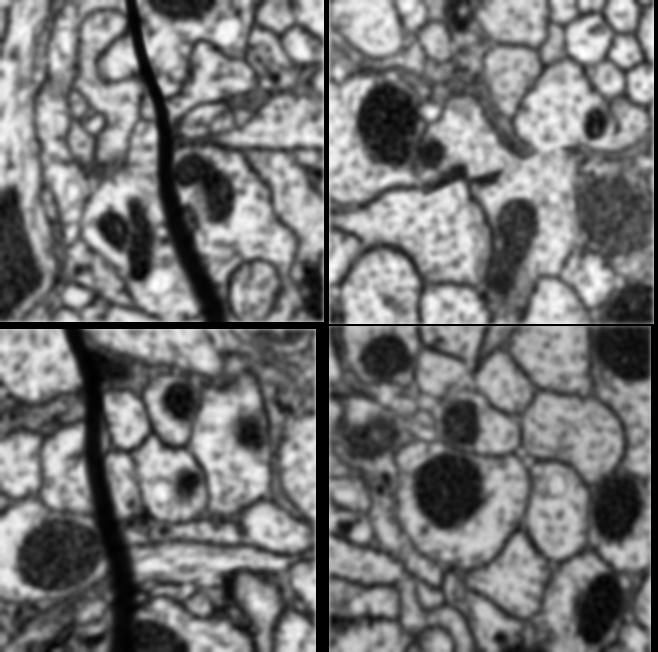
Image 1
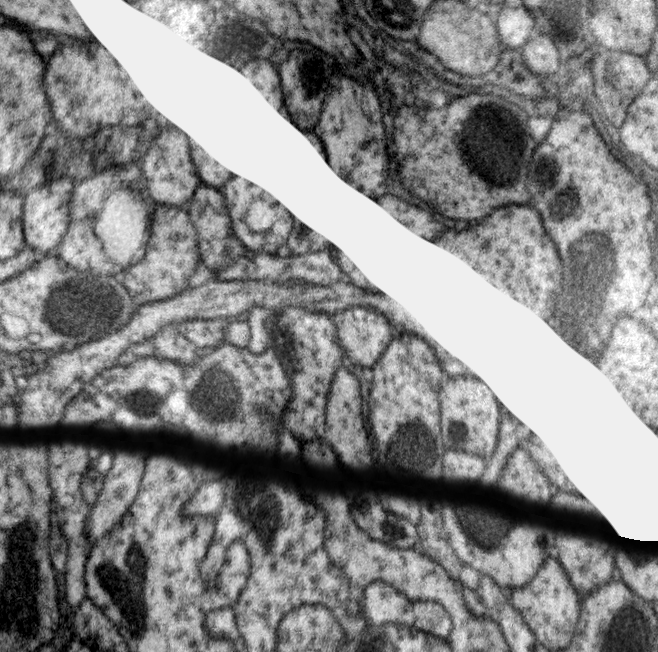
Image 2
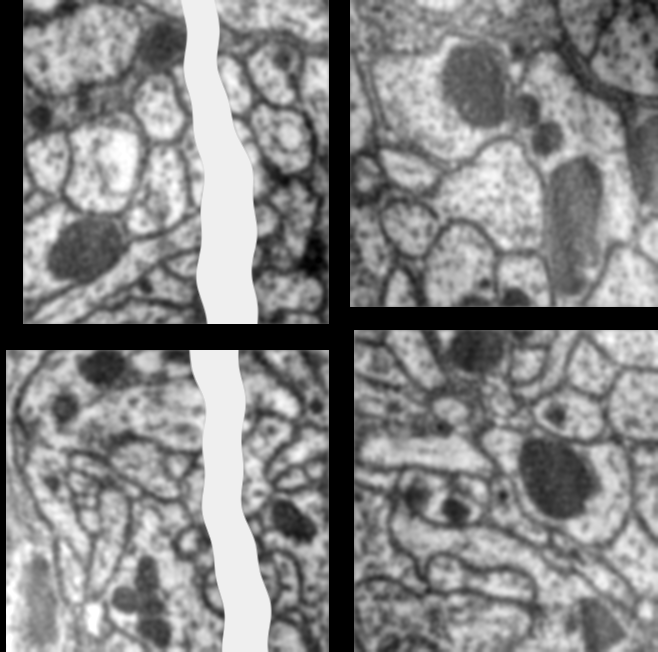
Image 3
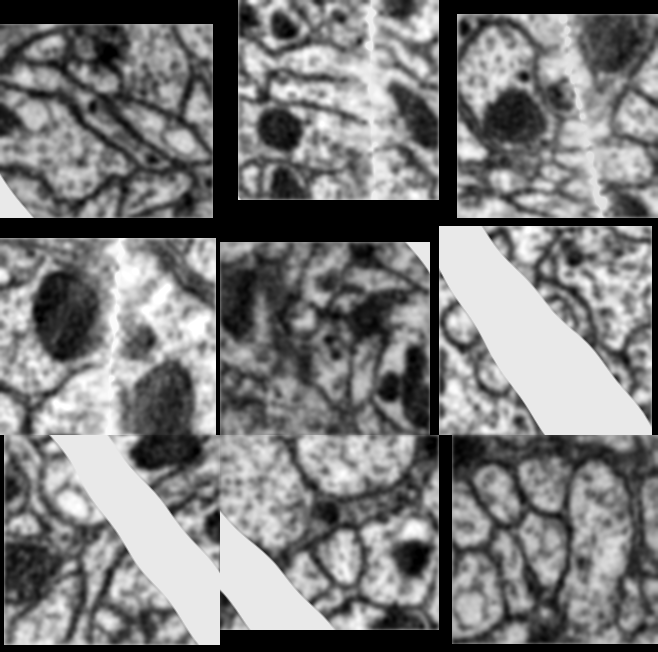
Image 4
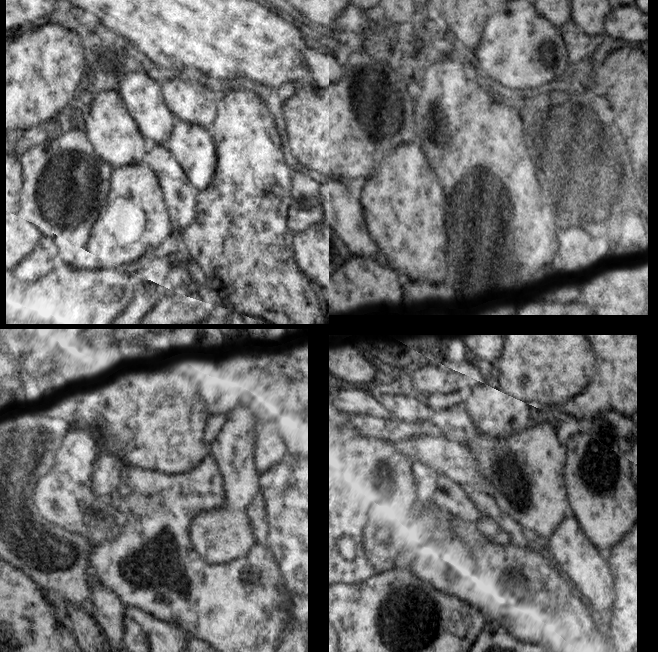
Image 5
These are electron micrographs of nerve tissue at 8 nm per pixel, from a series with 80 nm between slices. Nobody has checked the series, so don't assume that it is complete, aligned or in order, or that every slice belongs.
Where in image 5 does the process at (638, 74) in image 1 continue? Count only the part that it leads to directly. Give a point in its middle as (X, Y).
(589, 10)

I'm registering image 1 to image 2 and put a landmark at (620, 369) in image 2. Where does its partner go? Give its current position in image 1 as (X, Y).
(542, 341)

